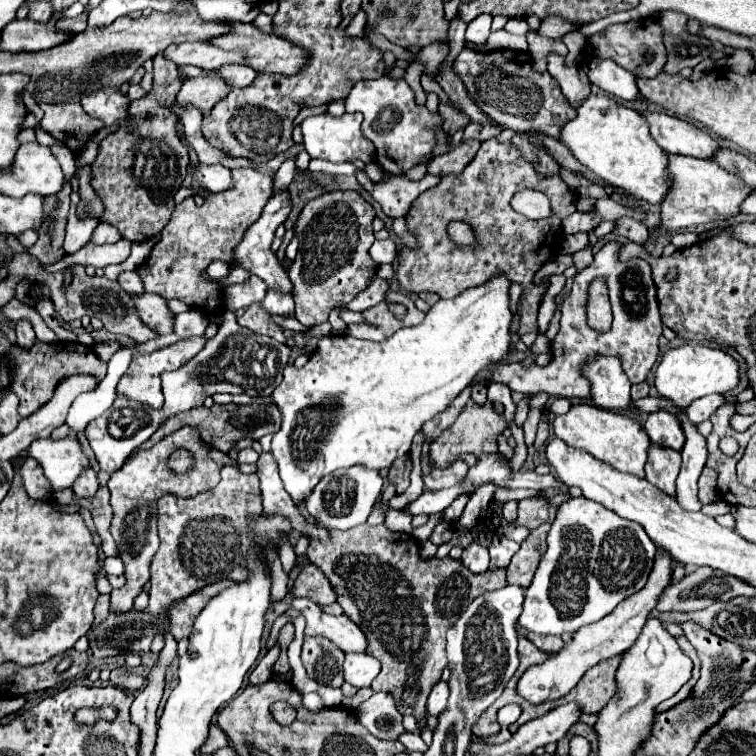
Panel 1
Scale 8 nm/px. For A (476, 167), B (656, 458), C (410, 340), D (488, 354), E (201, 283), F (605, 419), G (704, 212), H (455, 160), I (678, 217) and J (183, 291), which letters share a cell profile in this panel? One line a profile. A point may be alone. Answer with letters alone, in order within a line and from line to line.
A
B
C D
E J
F
G I
H

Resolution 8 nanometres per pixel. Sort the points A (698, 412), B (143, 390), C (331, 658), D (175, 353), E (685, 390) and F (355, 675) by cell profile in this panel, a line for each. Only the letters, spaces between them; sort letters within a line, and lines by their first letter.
A
B D
C
E
F

